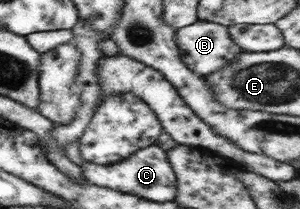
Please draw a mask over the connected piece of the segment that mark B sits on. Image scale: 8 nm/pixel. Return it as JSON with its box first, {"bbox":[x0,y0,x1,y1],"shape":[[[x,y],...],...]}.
{"bbox":[175,20,243,77],"shape":[[[203,20],[178,28],[175,41],[184,64],[202,77],[221,70],[243,52],[230,40],[223,24]]]}

